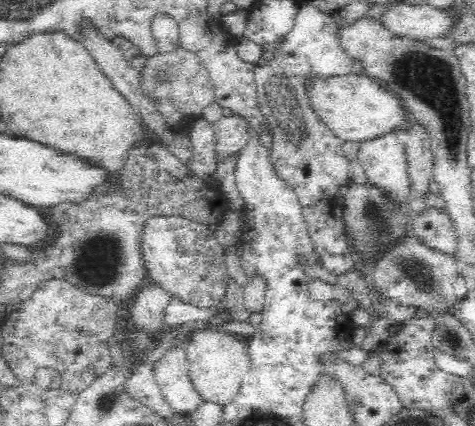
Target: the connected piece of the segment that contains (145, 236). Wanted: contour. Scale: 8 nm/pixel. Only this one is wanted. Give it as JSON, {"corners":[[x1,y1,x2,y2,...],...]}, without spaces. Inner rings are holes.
{"corners":[[180,216,157,217,145,223,141,237,143,260,149,281,158,284,172,298,199,308,214,307,224,299,229,280,225,252,213,232]]}

